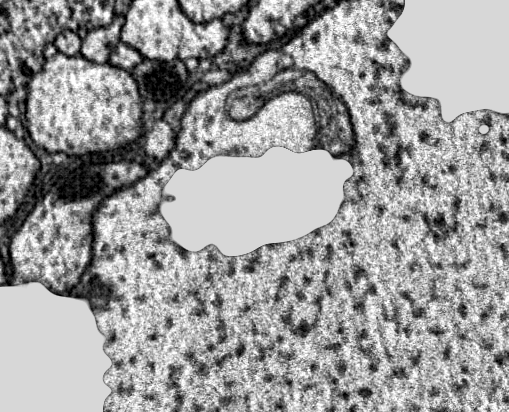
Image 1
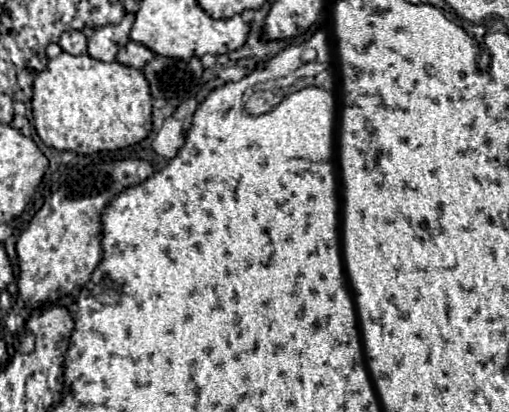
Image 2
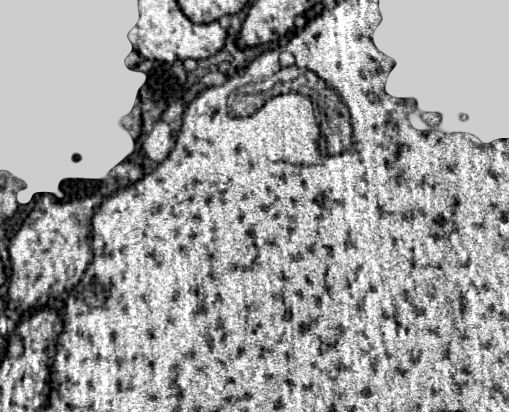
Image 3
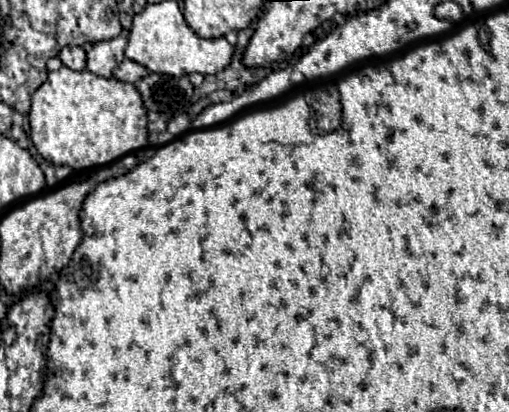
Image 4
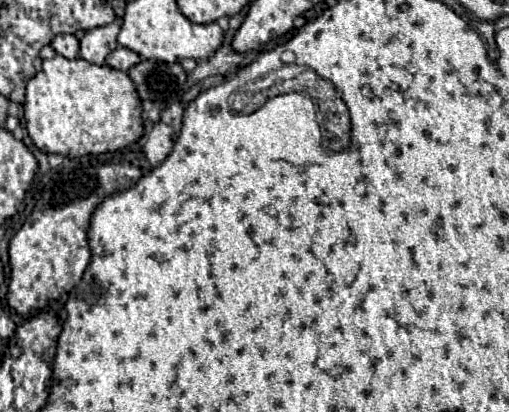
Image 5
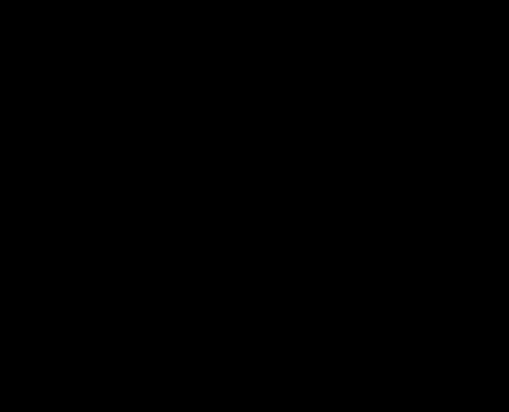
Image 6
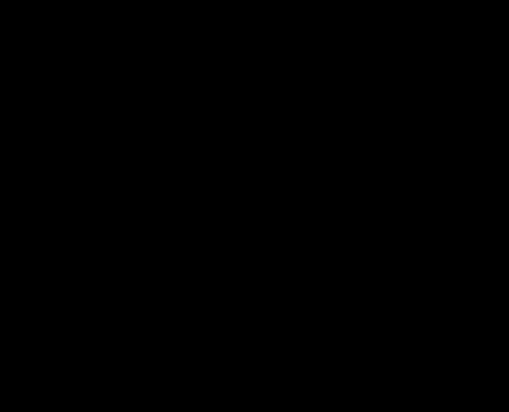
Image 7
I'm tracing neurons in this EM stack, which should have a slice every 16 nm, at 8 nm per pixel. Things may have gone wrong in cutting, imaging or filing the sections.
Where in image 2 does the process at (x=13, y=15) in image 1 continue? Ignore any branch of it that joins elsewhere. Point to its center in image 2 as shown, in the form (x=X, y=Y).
(x=40, y=4)

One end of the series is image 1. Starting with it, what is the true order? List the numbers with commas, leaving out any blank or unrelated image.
1, 2, 3, 4, 5

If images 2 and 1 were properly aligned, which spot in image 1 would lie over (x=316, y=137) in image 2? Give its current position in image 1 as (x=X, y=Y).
(x=296, y=142)

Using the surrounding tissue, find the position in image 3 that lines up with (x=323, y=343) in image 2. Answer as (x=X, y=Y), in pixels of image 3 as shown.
(x=311, y=346)

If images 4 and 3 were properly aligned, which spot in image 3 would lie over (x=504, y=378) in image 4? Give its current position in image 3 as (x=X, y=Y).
(x=506, y=381)

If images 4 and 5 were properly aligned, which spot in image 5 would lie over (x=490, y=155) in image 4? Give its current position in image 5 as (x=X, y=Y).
(x=495, y=165)

